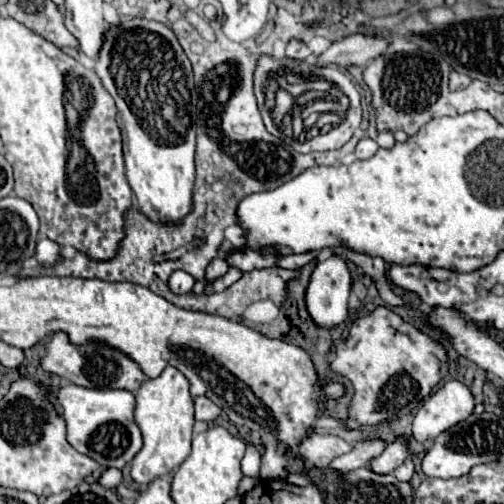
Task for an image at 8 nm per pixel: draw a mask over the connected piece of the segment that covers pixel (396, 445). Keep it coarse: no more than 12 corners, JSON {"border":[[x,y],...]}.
{"border":[[395,440],[369,460],[375,474],[391,474],[409,456],[407,440]]}

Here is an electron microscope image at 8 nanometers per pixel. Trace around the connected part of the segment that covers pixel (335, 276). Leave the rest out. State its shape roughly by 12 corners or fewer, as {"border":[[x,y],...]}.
{"border":[[331,256],[311,272],[305,306],[319,328],[347,318],[351,274]]}

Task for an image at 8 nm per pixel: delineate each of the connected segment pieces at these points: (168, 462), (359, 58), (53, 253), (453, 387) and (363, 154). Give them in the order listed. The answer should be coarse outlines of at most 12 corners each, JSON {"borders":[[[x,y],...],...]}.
{"borders":[[[173,366],[135,394],[147,486],[191,452],[193,396]],[[351,34],[317,64],[369,64],[387,50],[383,36]],[[49,238],[37,242],[35,258],[39,264],[55,266],[61,246]],[[445,382],[415,414],[417,442],[473,412],[471,390]],[[361,138],[355,146],[359,160],[371,158],[377,152],[377,142]]]}

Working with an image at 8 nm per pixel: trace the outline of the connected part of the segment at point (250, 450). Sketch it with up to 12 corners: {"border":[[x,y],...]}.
{"border":[[249,444],[241,460],[243,476],[259,478],[259,452]]}

